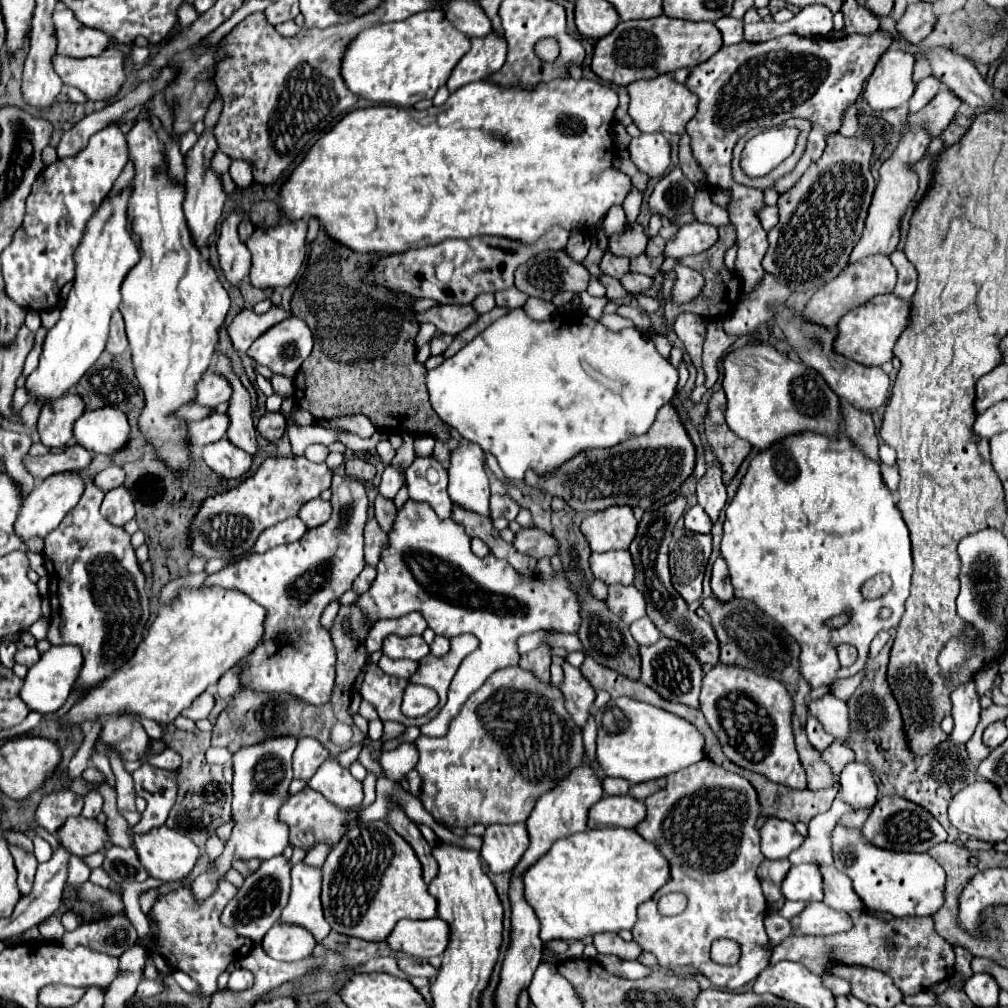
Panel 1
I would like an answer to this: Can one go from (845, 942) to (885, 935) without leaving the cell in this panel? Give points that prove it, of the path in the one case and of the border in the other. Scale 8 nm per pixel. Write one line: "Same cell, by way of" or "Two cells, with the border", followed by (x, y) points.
Same cell, by way of (863, 948)

